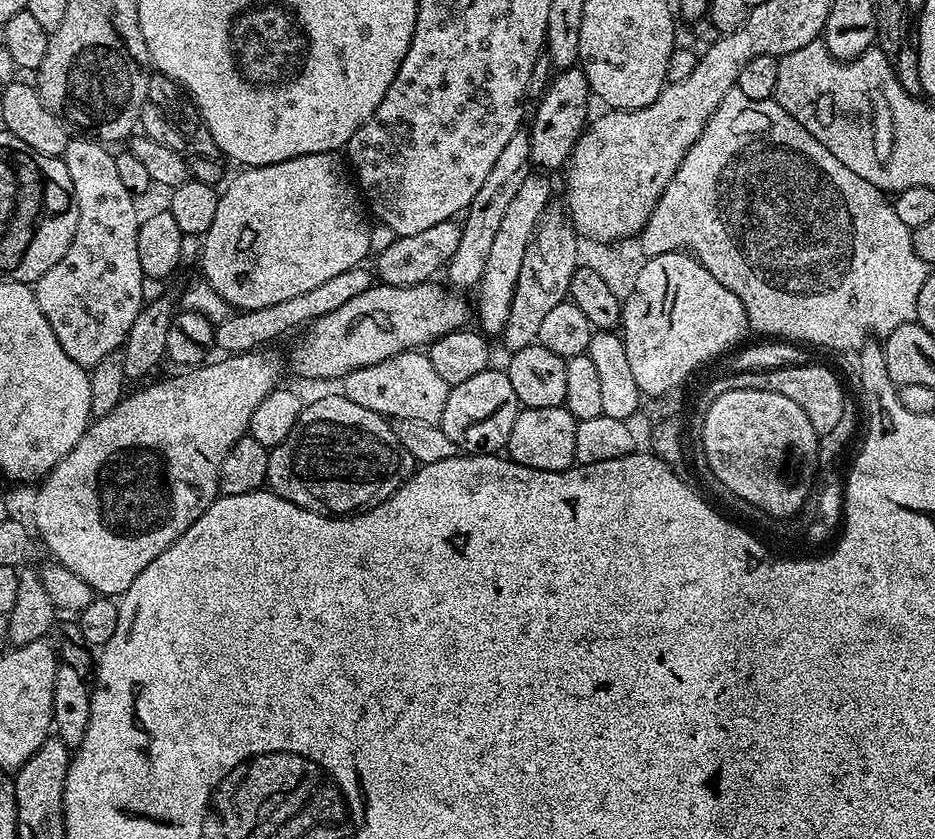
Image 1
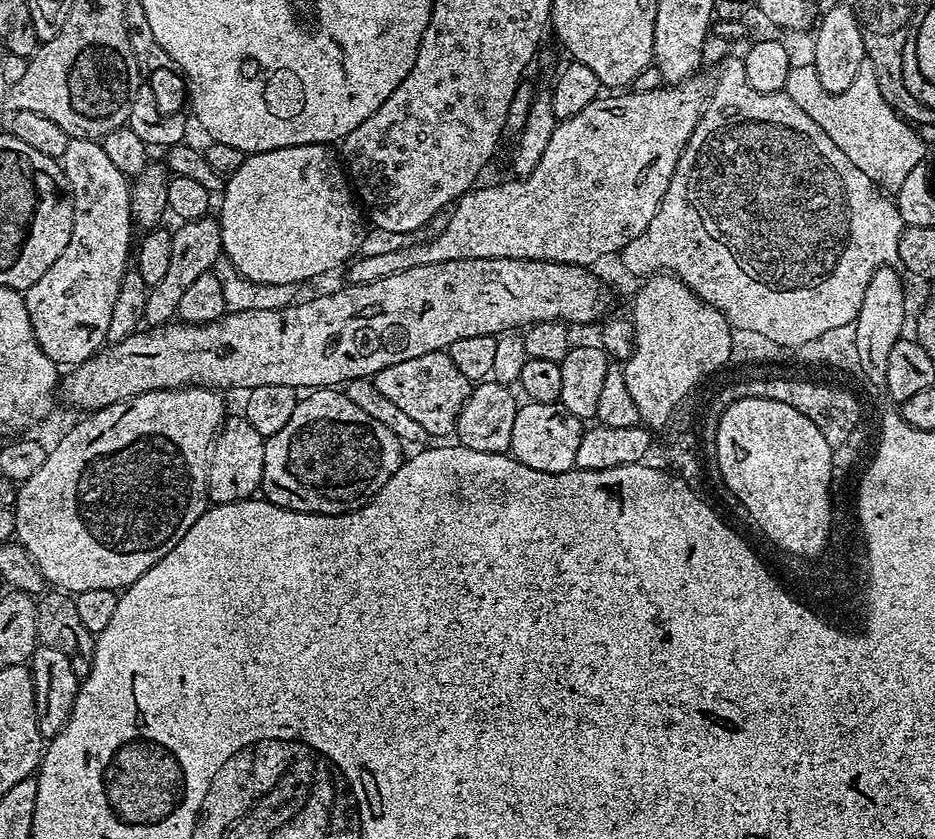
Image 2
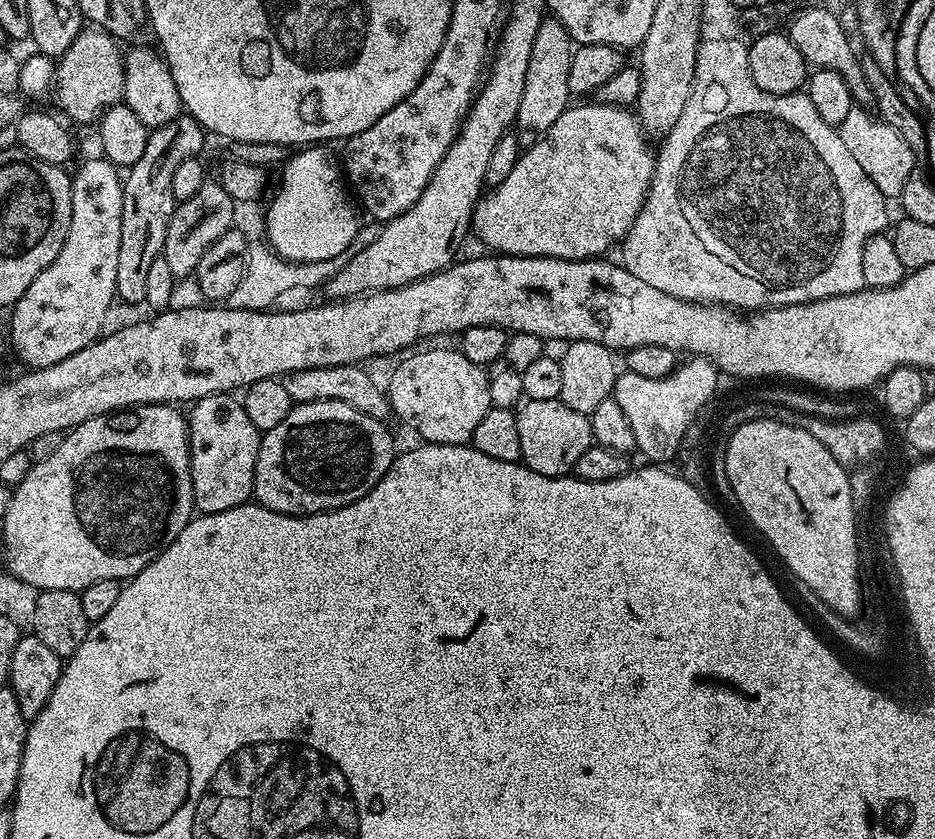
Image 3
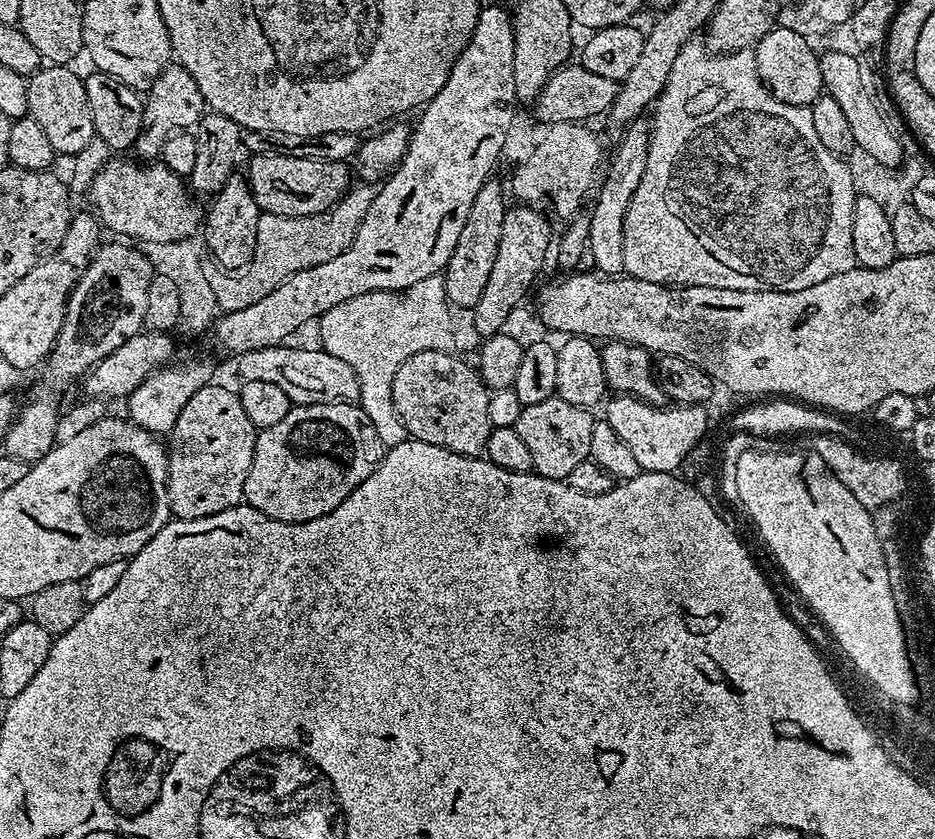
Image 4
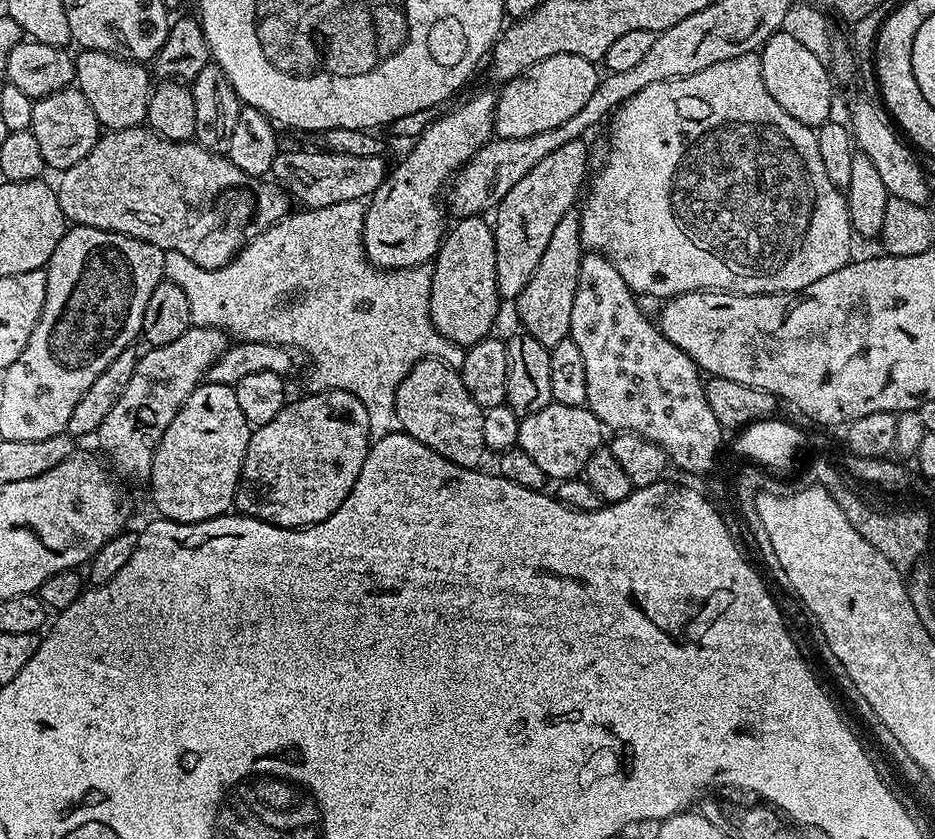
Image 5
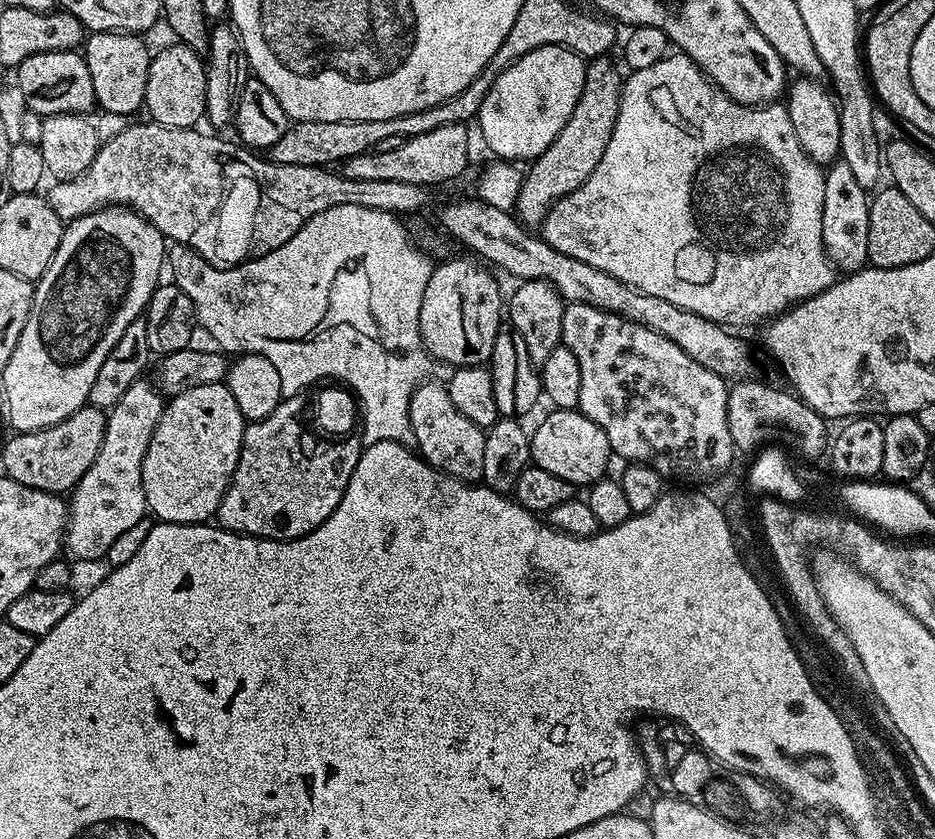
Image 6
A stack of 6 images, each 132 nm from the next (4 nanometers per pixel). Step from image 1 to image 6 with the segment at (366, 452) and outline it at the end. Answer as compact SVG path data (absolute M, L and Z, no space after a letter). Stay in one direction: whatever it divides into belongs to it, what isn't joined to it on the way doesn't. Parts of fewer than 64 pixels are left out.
M313 386L303 392L298 392L294 396L285 396L281 399L279 406L270 415L261 420L253 420L244 429L240 457L236 463L236 469L232 475L232 481L228 483L226 494L218 506L214 517L215 523L219 527L225 528L228 532L237 532L243 536L261 536L267 540L296 540L299 536L305 536L314 531L338 506L354 470L358 466L358 458L362 451L362 429L364 418L360 407L360 398L347 386L332 386L336 388L320 388L324 386Z

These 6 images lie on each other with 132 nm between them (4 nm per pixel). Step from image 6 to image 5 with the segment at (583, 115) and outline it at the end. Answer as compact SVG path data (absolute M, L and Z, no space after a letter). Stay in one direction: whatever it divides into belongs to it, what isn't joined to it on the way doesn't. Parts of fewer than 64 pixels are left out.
M583 139L566 142L566 146L554 150L554 154L546 154L546 158L542 158L542 162L538 162L538 166L534 166L534 170L530 170L494 209L496 273L501 301L512 302L522 294L538 262L542 262L542 254L546 254L554 226L562 222L566 213L573 211L572 203L581 199L582 189L589 179L588 148L584 143Z

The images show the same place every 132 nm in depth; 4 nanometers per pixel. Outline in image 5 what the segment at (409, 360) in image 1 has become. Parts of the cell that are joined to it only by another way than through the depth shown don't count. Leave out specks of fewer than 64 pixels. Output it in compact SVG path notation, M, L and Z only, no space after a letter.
M420 360L402 378L396 391L396 413L401 429L410 438L430 446L434 454L442 454L463 468L479 469L486 457L486 438L482 438L485 409L470 398L457 369L437 360Z

